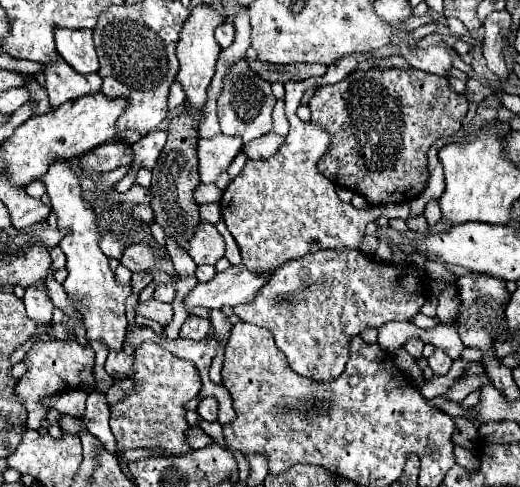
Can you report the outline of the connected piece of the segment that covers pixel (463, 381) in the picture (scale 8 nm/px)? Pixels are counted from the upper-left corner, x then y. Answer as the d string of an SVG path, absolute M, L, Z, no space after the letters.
M467 373L463 375L455 385L453 389L445 395L449 401L463 401L471 391L479 391L483 385L491 383L491 379L487 377L487 373L479 373L479 375L473 375L473 373Z

